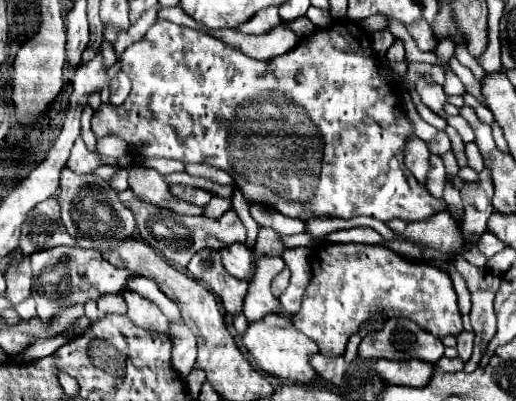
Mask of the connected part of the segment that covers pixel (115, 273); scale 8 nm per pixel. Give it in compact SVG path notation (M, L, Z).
M78 245L54 247L54 249L32 253L30 257L32 257L32 271L34 271L32 295L36 299L38 317L42 321L50 321L52 317L56 317L62 307L74 303L86 303L88 299L96 299L102 293L120 293L124 291L126 281L134 277L134 273L126 269L112 267L98 251L82 249Z

